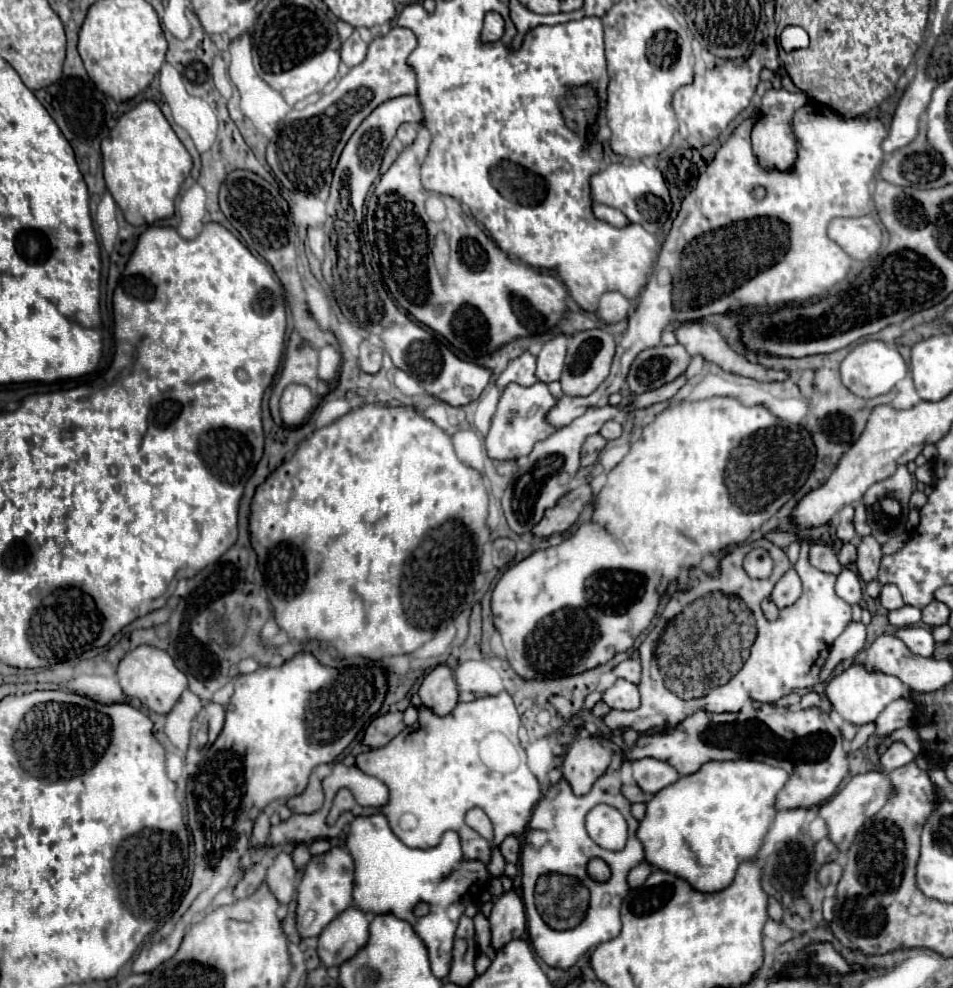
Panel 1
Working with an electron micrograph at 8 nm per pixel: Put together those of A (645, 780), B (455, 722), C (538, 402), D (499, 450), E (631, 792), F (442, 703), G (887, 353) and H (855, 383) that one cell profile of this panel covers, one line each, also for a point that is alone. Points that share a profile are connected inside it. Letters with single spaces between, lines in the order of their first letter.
A
B
C D
E
F
G H

